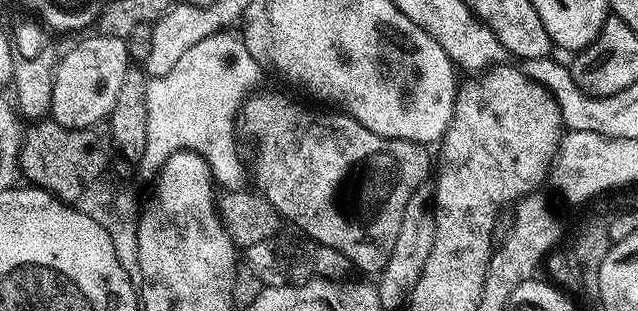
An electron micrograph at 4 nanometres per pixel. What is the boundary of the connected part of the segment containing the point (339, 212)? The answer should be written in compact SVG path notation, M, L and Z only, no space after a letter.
M260 91L257 95L249 94L247 98L240 105L240 110L236 112L236 118L234 120L235 130L238 132L239 138L240 135L244 139L252 139L252 179L254 182L255 190L259 191L260 194L266 197L266 201L270 201L270 205L274 205L274 209L278 209L278 213L280 214L281 220L293 223L294 226L297 227L300 231L305 231L306 234L309 235L311 242L313 244L319 245L321 247L329 247L330 249L338 249L338 253L342 253L345 257L351 261L353 268L357 272L359 271L372 271L372 273L378 273L384 266L386 265L386 261L390 261L390 253L394 249L394 245L398 238L398 228L402 226L402 213L406 213L406 204L410 202L410 197L414 197L414 189L418 189L426 182L429 182L430 173L428 176L428 170L433 170L434 167L434 159L428 156L429 148L425 146L423 143L415 143L414 141L406 141L405 139L387 139L386 137L382 137L378 133L370 133L370 129L366 129L366 125L362 125L358 121L354 121L354 117L350 117L349 115L344 114L343 111L339 109L320 109L324 111L311 111L310 108L307 107L304 103L299 103L296 99L291 99L288 95L279 95L276 91Z

